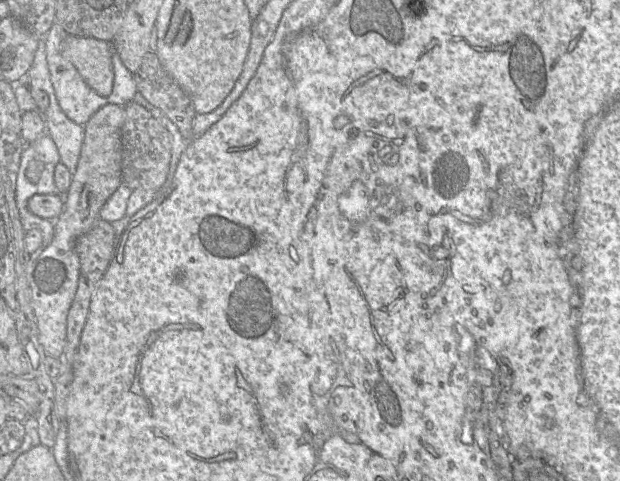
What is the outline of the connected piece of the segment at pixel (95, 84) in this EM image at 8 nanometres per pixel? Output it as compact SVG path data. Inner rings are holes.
M67 35L62 54L96 93L109 96L113 89L112 43L91 37Z

